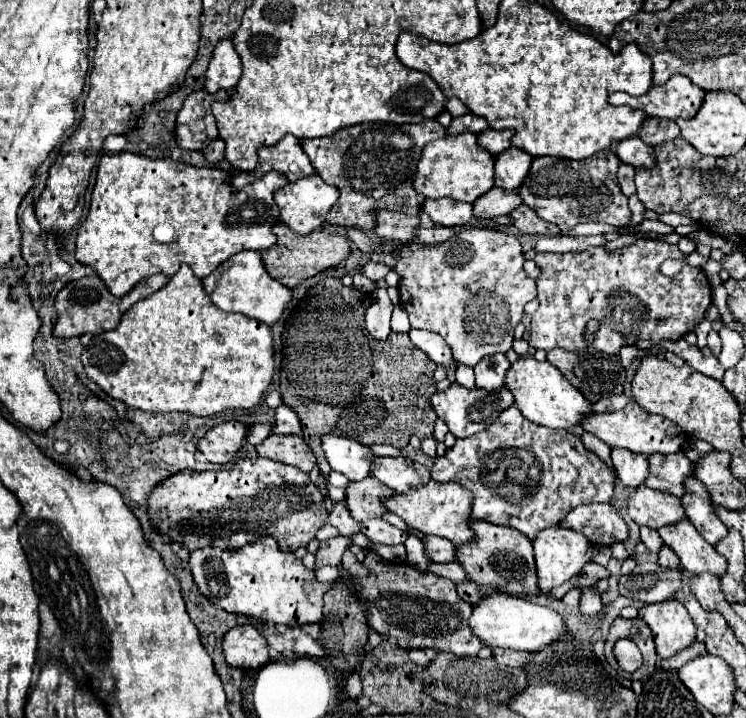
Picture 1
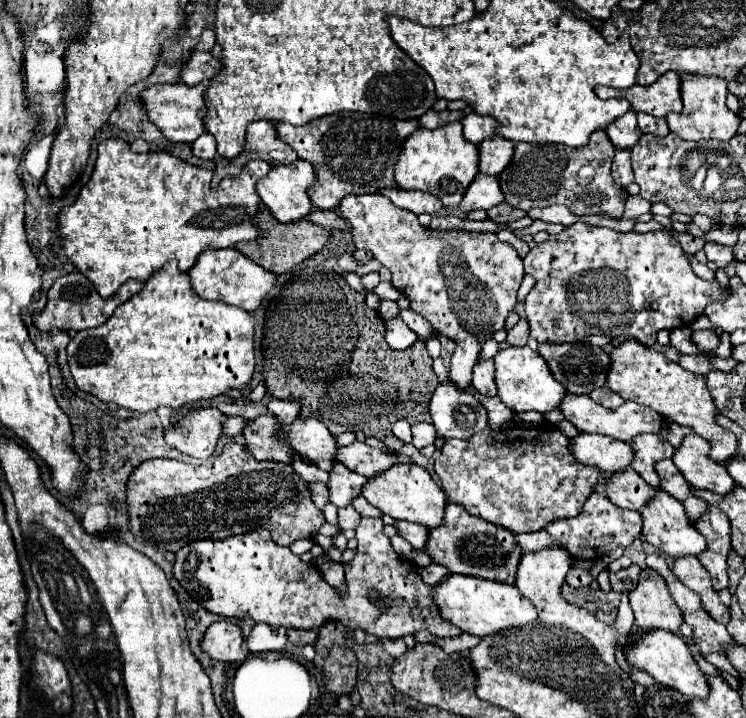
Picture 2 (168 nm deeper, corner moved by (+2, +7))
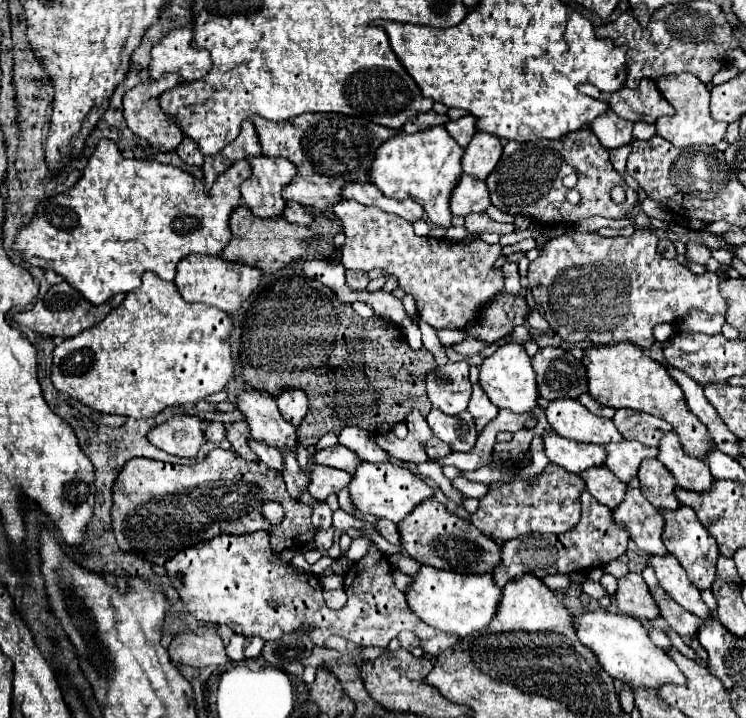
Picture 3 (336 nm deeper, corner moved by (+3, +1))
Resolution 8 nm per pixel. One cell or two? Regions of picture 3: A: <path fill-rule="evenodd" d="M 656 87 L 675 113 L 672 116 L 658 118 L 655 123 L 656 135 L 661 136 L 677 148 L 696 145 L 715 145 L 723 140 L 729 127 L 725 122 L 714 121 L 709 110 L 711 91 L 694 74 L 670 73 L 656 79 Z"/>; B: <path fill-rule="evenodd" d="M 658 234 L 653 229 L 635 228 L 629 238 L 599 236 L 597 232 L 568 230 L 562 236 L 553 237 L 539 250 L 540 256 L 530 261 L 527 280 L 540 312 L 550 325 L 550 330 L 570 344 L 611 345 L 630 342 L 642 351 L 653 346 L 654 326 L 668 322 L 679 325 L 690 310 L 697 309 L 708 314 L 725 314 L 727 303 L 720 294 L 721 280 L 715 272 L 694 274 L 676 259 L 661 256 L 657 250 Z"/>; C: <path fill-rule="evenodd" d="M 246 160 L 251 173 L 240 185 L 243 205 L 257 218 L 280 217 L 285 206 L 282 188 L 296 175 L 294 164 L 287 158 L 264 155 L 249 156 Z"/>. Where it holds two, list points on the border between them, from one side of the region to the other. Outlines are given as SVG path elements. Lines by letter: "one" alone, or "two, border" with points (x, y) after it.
A: one
B: one
C: one

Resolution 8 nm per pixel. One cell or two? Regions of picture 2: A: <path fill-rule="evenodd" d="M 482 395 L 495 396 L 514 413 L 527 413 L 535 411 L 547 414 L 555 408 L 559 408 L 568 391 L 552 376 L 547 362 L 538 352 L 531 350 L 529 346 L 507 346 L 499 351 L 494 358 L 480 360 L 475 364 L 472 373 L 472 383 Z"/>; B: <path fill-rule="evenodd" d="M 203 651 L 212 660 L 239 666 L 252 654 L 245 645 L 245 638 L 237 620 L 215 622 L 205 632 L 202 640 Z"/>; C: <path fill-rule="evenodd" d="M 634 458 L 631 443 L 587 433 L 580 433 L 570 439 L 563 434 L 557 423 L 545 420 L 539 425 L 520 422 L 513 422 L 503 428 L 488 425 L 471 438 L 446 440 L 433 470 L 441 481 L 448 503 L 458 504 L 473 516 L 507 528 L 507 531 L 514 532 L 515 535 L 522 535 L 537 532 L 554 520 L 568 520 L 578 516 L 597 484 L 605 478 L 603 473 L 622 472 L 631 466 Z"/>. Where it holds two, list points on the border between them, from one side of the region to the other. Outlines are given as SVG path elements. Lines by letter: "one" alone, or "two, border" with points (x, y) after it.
A: two, border (493, 358), (494, 382), (497, 394)
B: one
C: two, border (571, 439), (569, 449), (573, 454), (586, 465), (598, 467), (603, 472)

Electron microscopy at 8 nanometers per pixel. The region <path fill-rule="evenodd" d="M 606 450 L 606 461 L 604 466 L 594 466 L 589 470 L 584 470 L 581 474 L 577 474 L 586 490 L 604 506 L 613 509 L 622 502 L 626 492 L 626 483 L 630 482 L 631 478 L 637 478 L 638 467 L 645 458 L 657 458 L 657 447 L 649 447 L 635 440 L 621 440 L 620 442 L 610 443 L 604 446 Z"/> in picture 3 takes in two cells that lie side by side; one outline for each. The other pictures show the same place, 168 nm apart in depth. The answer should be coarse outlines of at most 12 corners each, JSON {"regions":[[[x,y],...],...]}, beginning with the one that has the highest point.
{"regions":[[[635,440],[604,446],[606,469],[619,482],[637,478],[645,458],[657,447]],[[604,466],[577,474],[586,490],[613,509],[622,502],[626,483]]]}

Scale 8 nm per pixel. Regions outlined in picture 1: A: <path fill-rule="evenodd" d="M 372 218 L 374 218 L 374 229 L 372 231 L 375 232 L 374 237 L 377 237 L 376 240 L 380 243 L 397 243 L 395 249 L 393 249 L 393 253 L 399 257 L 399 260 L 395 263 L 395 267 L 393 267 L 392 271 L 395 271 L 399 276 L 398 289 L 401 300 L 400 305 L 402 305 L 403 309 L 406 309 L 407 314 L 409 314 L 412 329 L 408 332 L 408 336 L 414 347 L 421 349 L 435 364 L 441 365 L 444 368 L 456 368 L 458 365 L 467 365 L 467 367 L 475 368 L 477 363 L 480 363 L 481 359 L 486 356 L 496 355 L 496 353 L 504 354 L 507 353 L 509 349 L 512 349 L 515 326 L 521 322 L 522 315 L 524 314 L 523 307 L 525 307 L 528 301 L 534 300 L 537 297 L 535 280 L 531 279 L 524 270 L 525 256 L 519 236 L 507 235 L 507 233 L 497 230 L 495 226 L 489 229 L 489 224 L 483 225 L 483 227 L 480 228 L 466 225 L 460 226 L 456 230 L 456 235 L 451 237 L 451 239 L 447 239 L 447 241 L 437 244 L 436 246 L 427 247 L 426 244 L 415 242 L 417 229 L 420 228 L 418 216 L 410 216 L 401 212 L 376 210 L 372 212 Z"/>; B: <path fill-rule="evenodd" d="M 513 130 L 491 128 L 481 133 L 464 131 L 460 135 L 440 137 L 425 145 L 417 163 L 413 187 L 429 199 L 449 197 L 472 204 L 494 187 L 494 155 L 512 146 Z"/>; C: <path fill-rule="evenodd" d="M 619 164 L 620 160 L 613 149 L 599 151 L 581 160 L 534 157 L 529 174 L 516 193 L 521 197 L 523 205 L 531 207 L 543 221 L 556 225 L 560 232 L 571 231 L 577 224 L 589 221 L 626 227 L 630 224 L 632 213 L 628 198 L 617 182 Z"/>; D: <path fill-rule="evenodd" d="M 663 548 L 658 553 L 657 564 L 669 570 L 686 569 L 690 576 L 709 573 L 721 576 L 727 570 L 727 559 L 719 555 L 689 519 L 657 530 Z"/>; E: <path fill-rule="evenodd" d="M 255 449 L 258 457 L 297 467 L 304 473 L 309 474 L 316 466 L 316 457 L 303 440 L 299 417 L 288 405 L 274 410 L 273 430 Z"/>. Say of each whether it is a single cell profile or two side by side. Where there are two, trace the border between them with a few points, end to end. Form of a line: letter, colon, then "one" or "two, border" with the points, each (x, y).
A: two, border (412, 328), (436, 332), (444, 340), (451, 351), (452, 358), (458, 364)
B: two, border (477, 134), (476, 142), (493, 155)
C: one
D: two, border (663, 544), (666, 544), (674, 552), (679, 561), (679, 566)
E: two, border (272, 432), (279, 434), (301, 434)

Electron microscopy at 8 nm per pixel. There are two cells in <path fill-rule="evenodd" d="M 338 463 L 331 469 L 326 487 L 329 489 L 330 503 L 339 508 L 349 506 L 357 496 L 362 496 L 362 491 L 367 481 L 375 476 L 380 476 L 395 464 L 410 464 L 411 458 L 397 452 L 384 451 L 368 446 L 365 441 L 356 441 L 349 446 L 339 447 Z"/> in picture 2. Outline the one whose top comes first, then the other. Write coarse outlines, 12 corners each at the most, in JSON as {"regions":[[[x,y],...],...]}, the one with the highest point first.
{"regions":[[[356,441],[339,447],[344,467],[370,479],[395,464],[412,463],[403,454],[383,452]],[[336,463],[328,474],[337,509],[362,496],[367,476]]]}

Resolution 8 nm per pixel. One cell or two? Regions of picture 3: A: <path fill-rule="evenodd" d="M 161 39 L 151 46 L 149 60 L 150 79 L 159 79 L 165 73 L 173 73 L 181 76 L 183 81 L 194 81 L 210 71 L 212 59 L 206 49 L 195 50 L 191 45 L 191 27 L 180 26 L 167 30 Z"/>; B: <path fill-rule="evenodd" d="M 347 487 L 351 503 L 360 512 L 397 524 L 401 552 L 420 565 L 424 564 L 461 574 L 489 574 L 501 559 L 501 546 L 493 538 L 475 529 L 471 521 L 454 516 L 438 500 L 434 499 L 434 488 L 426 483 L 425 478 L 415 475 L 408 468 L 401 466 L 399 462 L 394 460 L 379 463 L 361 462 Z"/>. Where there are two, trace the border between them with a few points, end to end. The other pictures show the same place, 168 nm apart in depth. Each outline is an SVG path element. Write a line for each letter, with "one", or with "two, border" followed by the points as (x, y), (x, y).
A: one
B: two, border (433, 497), (430, 496), (420, 501), (397, 525)

